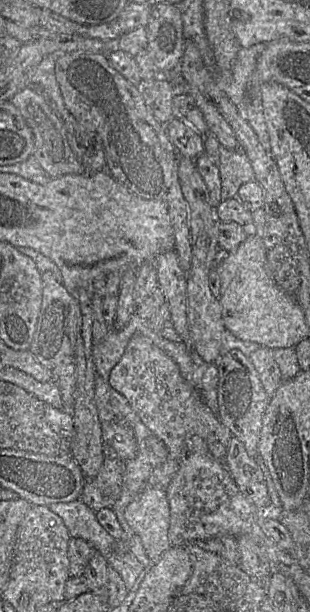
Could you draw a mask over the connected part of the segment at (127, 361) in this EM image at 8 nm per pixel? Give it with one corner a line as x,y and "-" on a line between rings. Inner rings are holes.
134,334
129,340
118,363
111,369
109,385
128,401
141,422
163,442
168,455
179,463
189,453
209,453
222,461
225,432
217,416
203,402
199,393
181,375
177,364
151,340
141,334

